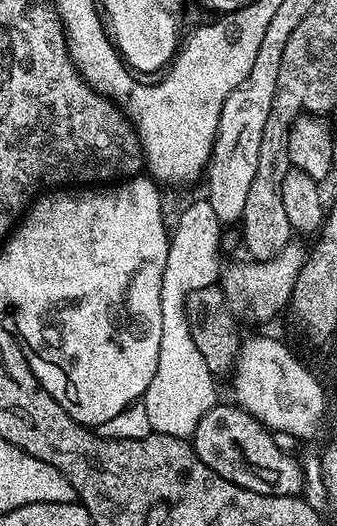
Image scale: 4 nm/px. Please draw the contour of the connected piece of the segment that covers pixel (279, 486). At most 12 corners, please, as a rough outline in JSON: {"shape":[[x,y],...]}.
{"shape":[[237,404],[196,423],[196,455],[248,491],[299,496],[302,466]]}

